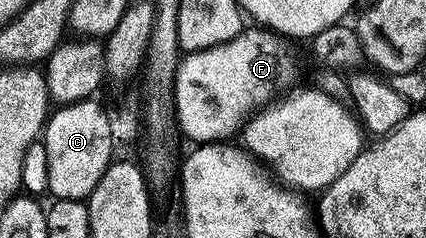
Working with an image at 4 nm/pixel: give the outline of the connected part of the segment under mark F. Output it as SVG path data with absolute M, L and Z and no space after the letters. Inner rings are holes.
M247 27L223 44L184 54L175 76L175 116L180 134L196 144L232 140L251 117L292 88L295 57L286 44L290 45L270 29Z

